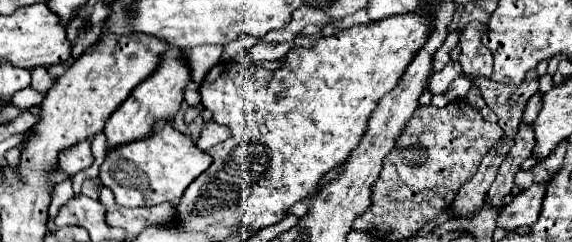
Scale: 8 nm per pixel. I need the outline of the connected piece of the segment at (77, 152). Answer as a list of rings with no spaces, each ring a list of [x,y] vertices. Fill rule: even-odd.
[[[85,139],[83,143],[75,143],[73,147],[67,147],[59,155],[61,169],[67,175],[75,175],[81,169],[87,169],[93,163],[93,153],[91,153],[91,141]]]

